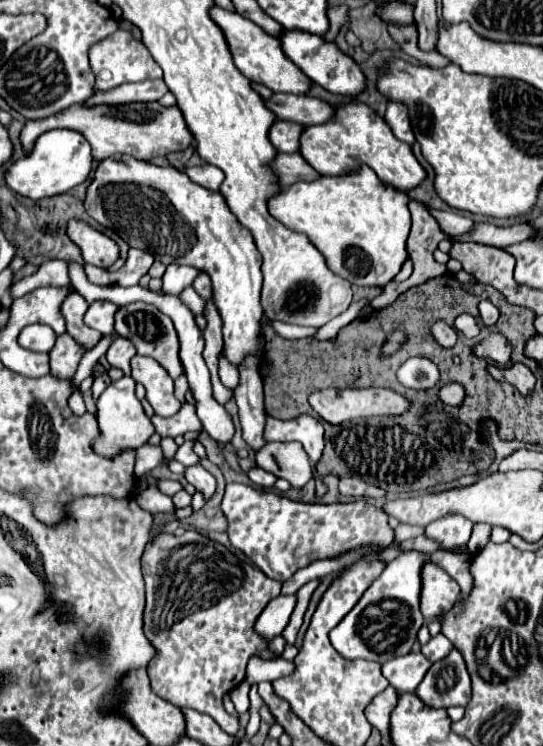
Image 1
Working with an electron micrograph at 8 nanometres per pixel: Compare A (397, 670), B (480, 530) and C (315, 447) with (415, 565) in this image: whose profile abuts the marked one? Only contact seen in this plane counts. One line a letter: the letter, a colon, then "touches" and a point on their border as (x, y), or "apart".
A: touches (395, 658)
B: apart
C: apart

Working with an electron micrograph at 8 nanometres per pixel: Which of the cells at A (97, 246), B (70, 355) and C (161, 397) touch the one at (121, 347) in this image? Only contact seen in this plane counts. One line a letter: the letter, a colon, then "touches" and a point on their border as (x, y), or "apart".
A: apart
B: apart
C: touches (130, 363)

